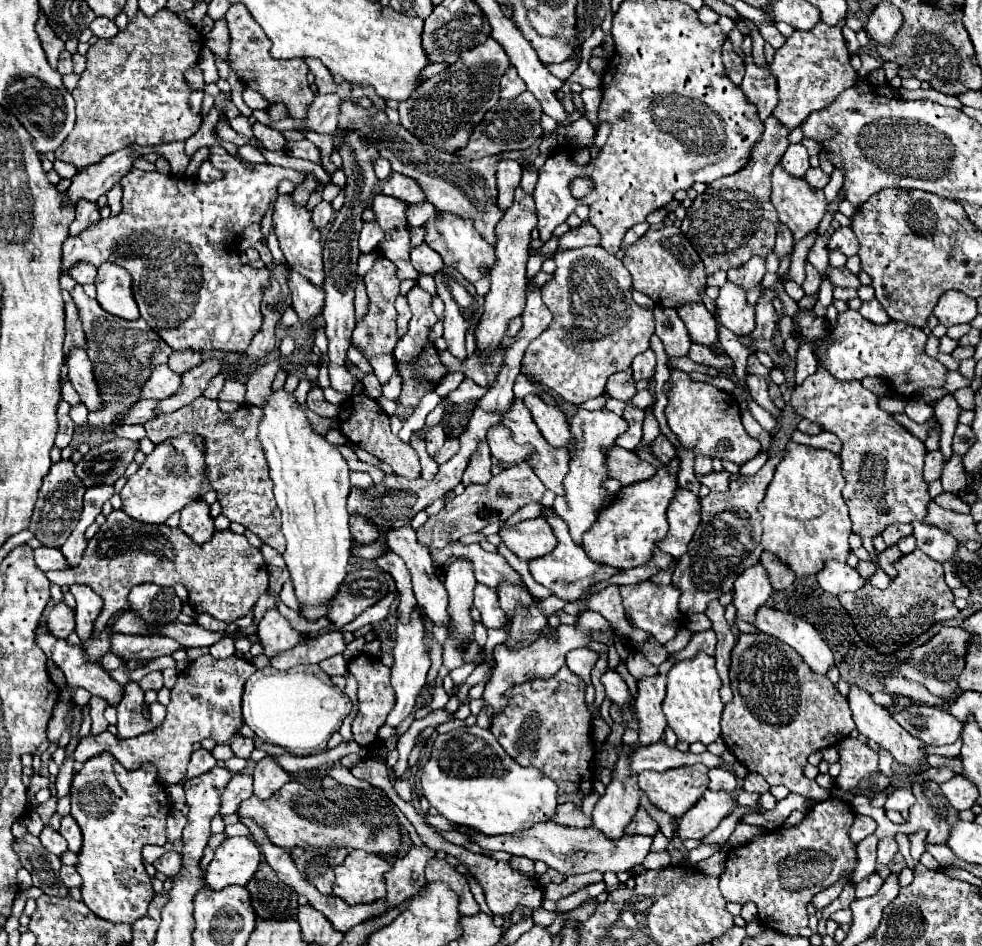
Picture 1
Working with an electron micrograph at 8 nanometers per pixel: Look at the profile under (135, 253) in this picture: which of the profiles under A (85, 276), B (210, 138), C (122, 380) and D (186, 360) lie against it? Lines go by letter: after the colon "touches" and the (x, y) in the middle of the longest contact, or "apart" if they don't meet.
A: touches (82, 261)
B: touches (232, 155)
C: touches (156, 333)
D: touches (188, 349)

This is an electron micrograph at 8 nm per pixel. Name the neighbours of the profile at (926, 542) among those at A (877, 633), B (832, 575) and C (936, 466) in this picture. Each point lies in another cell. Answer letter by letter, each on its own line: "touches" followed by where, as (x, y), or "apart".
A: touches (929, 556)
B: apart
C: apart

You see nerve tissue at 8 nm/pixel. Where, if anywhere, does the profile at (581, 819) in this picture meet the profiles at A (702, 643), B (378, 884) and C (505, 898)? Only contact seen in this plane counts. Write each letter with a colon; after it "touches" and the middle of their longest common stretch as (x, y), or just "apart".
A: apart
B: apart
C: apart

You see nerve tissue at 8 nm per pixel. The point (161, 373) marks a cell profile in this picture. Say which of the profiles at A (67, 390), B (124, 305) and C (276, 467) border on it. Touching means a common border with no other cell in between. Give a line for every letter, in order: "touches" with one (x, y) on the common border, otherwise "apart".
A: apart
B: apart
C: apart

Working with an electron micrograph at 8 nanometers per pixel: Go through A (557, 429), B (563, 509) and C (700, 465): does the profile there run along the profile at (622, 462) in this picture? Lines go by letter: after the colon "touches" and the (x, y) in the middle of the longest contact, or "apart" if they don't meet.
A: apart
B: touches (606, 457)
C: apart

